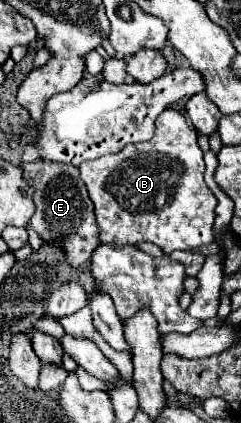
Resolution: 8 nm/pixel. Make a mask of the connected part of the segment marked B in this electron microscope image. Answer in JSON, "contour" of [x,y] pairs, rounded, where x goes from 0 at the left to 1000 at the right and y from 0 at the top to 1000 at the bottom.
{"contour":[[[693,255],[651,279],[643,322],[610,336],[544,340],[502,355],[502,364],[452,364],[444,374],[402,374],[394,383],[344,383],[328,392],[336,421],[369,449],[369,463],[394,482],[394,511],[419,544],[419,572],[494,572],[494,577],[577,577],[635,572],[676,596],[710,600],[718,591],[784,591],[809,582],[884,572],[884,520],[900,468],[859,444],[842,426],[851,383],[842,359],[817,340],[817,312],[784,312],[768,279],[743,260]]]}

